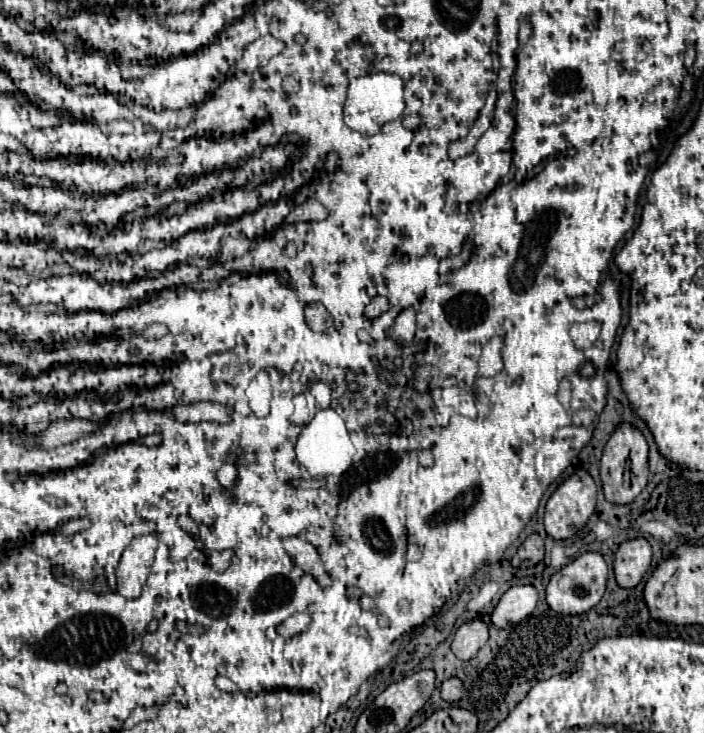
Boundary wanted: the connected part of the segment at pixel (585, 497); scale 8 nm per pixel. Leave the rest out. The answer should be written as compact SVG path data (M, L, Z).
M578 468L568 476L546 502L544 526L554 540L574 536L592 516L596 506L596 482L592 476Z

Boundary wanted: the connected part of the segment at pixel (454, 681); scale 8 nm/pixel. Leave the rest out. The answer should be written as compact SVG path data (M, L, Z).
M448 678L446 682L442 682L440 690L442 690L442 698L446 702L458 702L462 698L462 692L464 692L462 682L458 678Z

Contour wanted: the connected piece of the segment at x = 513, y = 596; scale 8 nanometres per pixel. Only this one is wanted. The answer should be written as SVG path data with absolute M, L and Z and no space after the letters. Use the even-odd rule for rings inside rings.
M530 584L512 586L502 594L498 606L494 608L492 624L498 628L508 628L510 624L518 624L536 608L536 602L538 602L538 592L534 586Z

